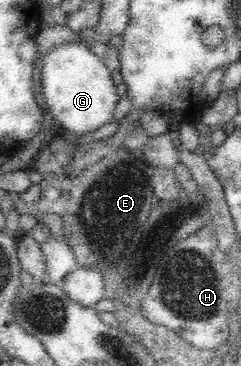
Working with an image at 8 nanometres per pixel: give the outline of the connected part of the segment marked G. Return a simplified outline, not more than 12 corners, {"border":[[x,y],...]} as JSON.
{"border":[[68,42],[44,60],[45,108],[84,137],[122,91],[101,57]]}

